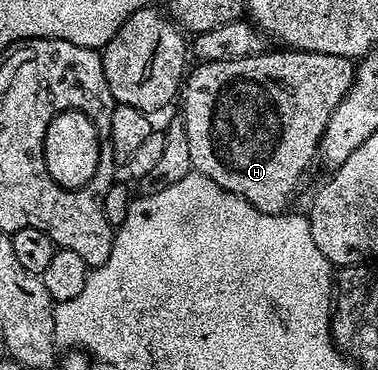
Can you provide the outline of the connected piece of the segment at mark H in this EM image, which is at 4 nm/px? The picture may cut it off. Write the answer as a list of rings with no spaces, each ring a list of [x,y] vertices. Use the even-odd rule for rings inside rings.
[[[275,48],[275,51],[273,50],[258,54],[257,56],[242,58],[241,60],[205,62],[196,65],[196,70],[193,71],[194,69],[192,69],[186,75],[181,87],[181,102],[183,98],[181,121],[185,132],[189,136],[189,156],[191,157],[194,173],[205,176],[209,180],[213,180],[213,184],[217,184],[221,188],[241,196],[249,204],[253,204],[253,208],[257,208],[261,212],[282,214],[290,207],[287,205],[294,200],[295,193],[299,190],[299,181],[306,176],[307,169],[314,164],[315,158],[317,162],[317,155],[320,153],[319,142],[323,139],[323,133],[329,124],[329,116],[333,116],[337,104],[341,104],[341,100],[349,92],[349,88],[355,79],[356,63],[349,58],[329,56],[321,52],[305,52],[304,50],[292,50],[290,48]]]

